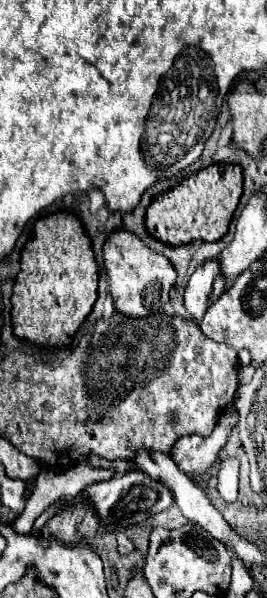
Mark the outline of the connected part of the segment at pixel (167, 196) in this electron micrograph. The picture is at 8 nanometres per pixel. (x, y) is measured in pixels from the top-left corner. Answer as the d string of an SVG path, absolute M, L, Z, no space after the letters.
M214 163L182 179L178 187L158 193L146 211L146 227L154 237L170 245L184 245L196 239L218 241L228 231L232 213L236 211L240 197L242 197L242 167Z

